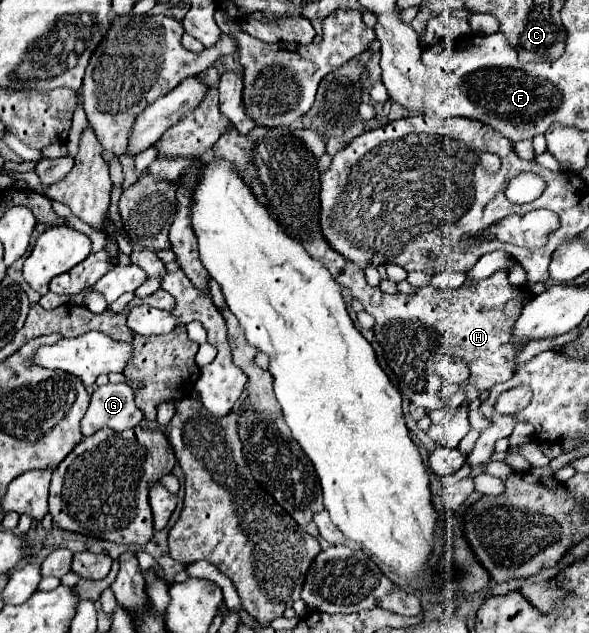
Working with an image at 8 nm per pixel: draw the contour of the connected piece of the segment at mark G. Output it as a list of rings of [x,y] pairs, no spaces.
[[[106,383],[102,387],[98,387],[94,393],[92,393],[92,399],[90,399],[90,407],[82,419],[82,433],[84,435],[92,435],[96,433],[98,429],[114,429],[114,431],[124,431],[124,429],[132,429],[136,427],[140,421],[144,419],[142,411],[134,405],[134,393],[130,389],[128,383]]]

